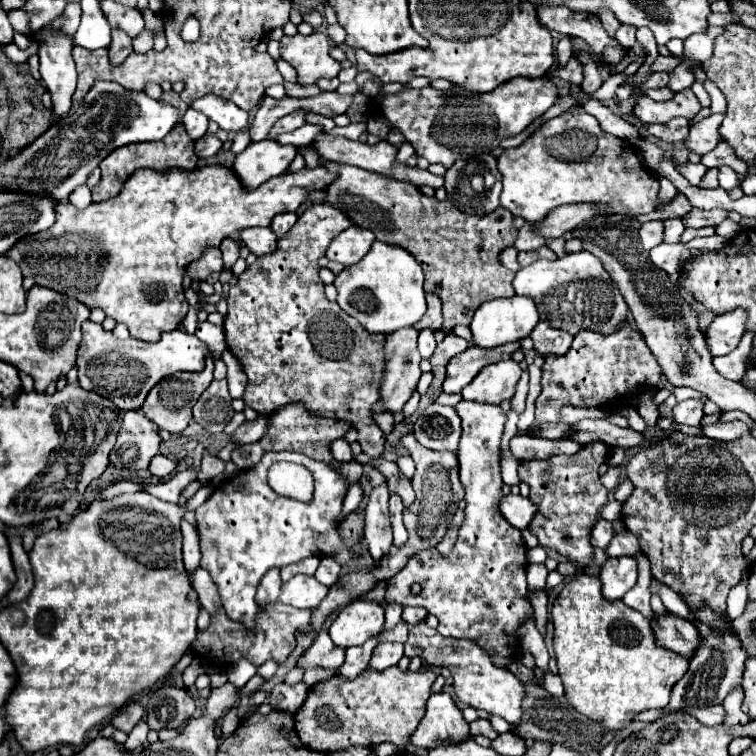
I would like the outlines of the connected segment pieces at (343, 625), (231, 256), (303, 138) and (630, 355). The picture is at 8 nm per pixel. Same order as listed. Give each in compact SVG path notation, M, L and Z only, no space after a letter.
M358 599L344 607L330 627L330 637L336 645L362 645L366 639L384 631L384 607L376 601Z
M226 237L220 243L220 251L224 255L224 265L230 269L236 263L236 259L240 257L240 241L234 239L234 237Z
M304 123L300 129L296 131L290 131L290 133L284 133L280 137L276 137L282 145L294 145L294 147L304 147L304 145L310 145L316 135L322 133L322 125L312 125L312 123Z
M622 325L618 333L578 333L572 341L570 353L562 357L546 357L542 369L542 393L536 405L552 405L560 409L562 405L576 407L604 407L616 403L616 399L626 399L638 387L656 389L660 381L660 367L646 347L640 333L630 325Z

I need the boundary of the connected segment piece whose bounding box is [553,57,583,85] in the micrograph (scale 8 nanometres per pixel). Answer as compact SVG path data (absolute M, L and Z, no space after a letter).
M572 57L567 64L553 73L554 76L564 78L571 84L581 85L583 81L583 66Z

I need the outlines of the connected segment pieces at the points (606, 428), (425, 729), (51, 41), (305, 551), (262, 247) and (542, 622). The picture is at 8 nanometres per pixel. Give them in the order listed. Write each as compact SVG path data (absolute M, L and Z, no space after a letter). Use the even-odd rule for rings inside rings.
M584 419L580 423L576 423L578 433L574 433L574 441L586 445L586 443L594 443L594 441L602 441L610 447L638 447L644 443L644 437L632 429L622 429L612 425L606 419Z
M436 693L426 703L426 715L414 731L410 743L432 749L438 743L462 743L470 739L468 723L448 693Z
M46 37L38 53L42 83L52 95L52 123L68 115L72 107L72 95L76 91L72 47L72 39L68 37Z
M280 451L280 453L266 453L262 457L262 461L248 471L240 471L236 477L226 479L212 495L208 501L204 501L198 509L196 509L196 519L198 519L198 535L200 535L200 547L202 547L202 563L200 567L204 571L210 573L214 585L218 587L218 595L220 595L220 603L224 607L224 611L228 613L230 619L240 621L244 625L254 625L256 613L258 613L258 605L254 599L256 587L262 579L262 575L270 569L270 567L284 567L296 561L302 561L306 557L334 557L338 563L346 565L352 559L358 559L362 545L356 543L350 549L344 547L342 537L338 535L338 519L340 519L340 509L342 509L342 501L344 501L344 493L348 489L348 483L344 481L344 477L330 465L322 465L320 461L310 461L310 457L306 455L298 455L298 453L290 453L290 451ZM276 461L292 461L292 463L300 463L304 465L312 475L314 475L314 501L308 503L300 503L296 499L290 497L282 497L276 495L272 491L272 487L266 481L266 473L268 467Z
M250 227L250 229L244 229L240 233L242 241L246 243L246 247L254 253L254 255L268 255L268 253L274 253L276 245L278 245L278 237L274 235L272 229L268 227Z
M540 589L530 591L530 603L534 607L534 623L542 637L546 637L546 623L548 623L548 595Z

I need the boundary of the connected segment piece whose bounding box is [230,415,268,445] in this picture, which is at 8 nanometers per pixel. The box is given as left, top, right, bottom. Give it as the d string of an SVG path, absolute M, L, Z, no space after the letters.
M258 417L256 421L246 421L244 425L240 425L232 435L230 441L236 445L246 445L246 443L254 443L262 437L262 433L266 431L268 425L268 417Z

